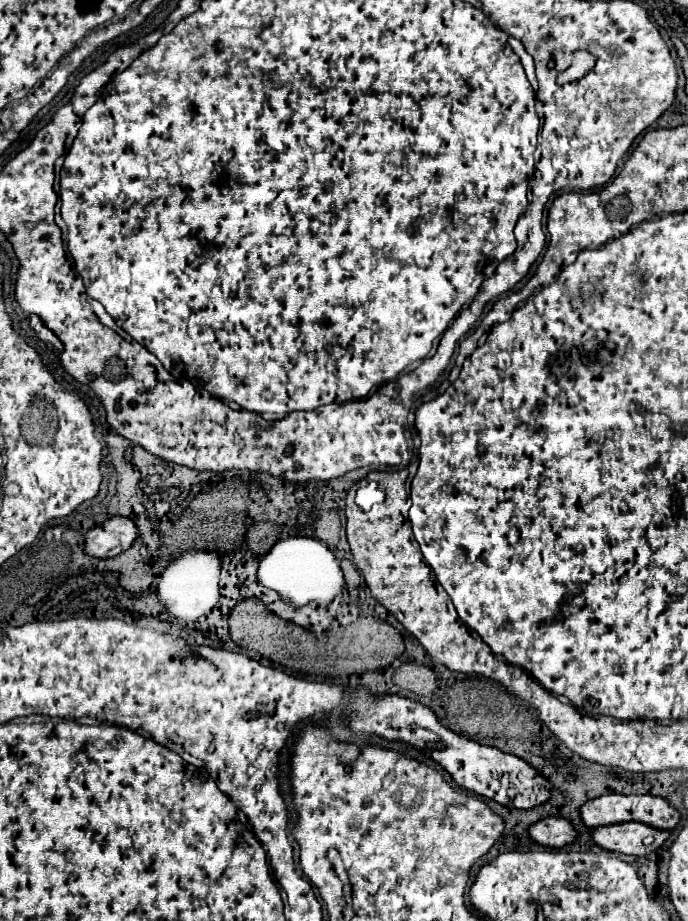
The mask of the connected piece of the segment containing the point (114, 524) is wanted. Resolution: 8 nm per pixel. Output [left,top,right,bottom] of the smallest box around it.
[84,516,136,558]

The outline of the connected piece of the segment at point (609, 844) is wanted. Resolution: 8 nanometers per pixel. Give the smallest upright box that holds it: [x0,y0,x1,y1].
[590,822,668,856]

